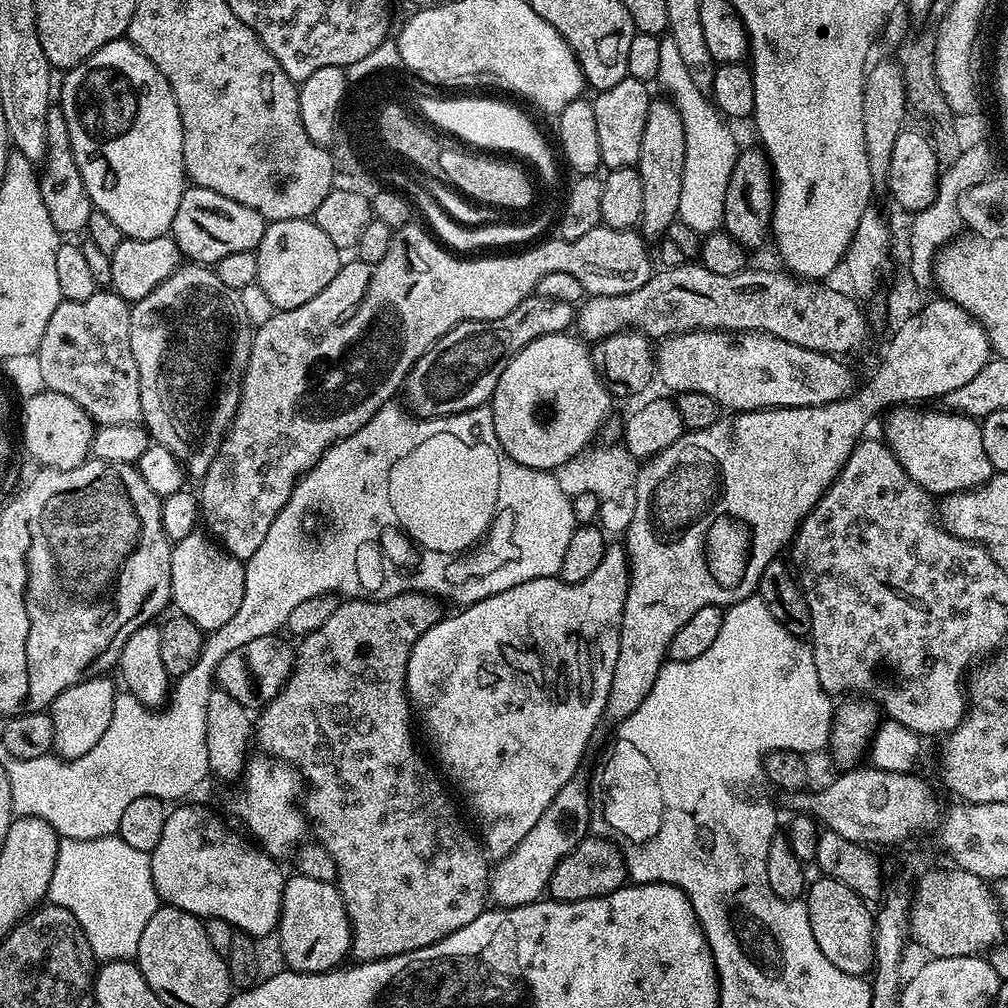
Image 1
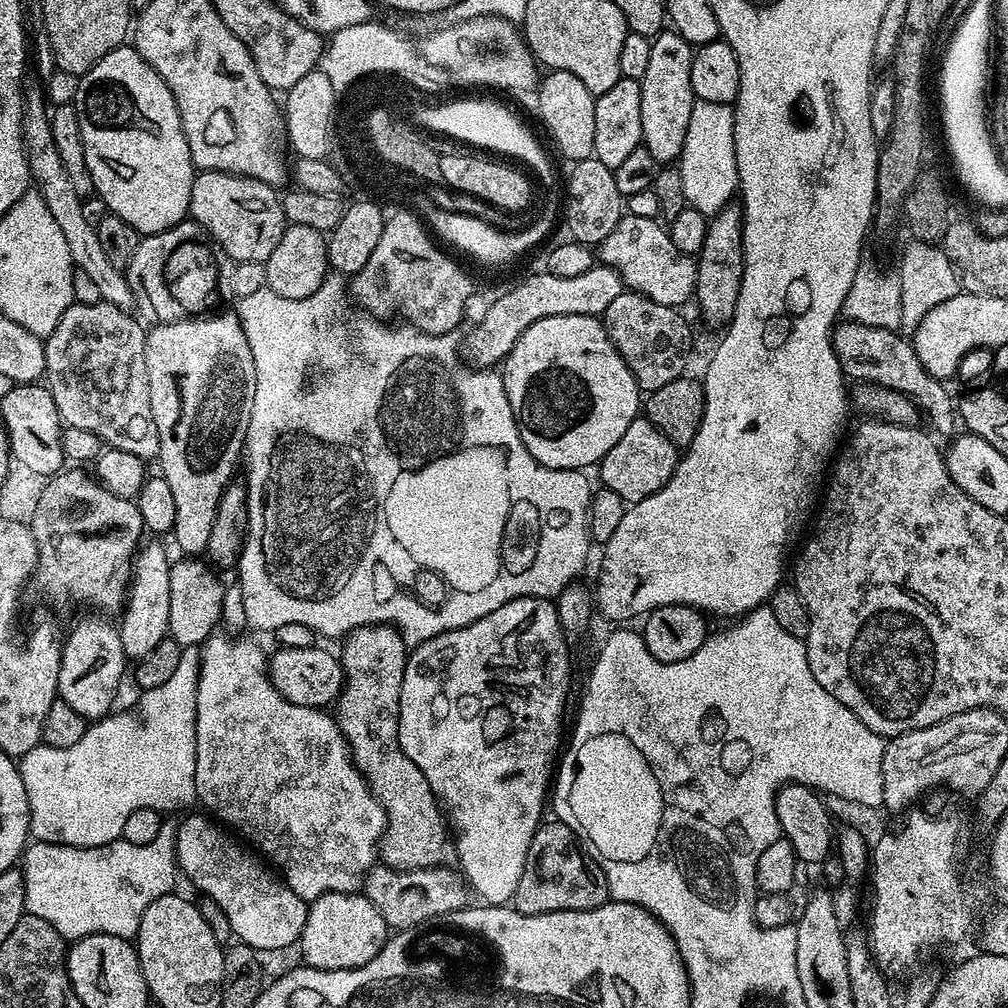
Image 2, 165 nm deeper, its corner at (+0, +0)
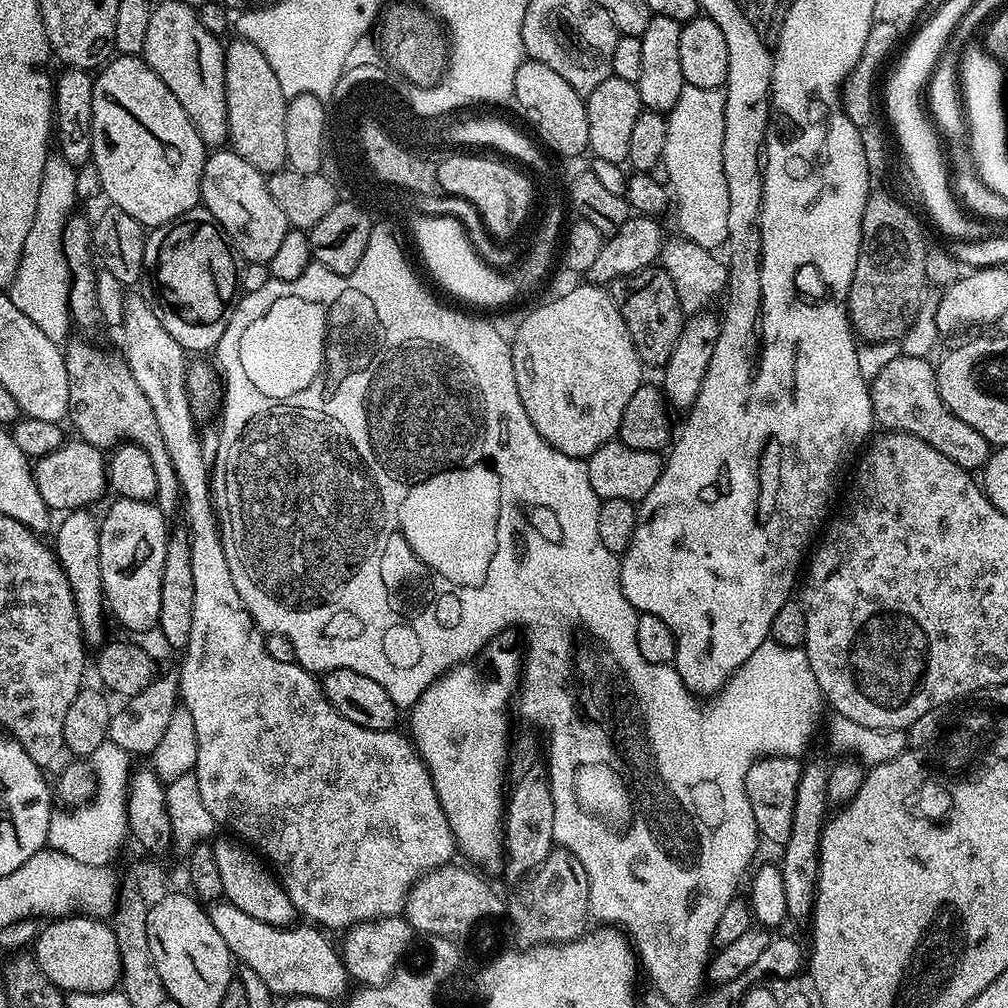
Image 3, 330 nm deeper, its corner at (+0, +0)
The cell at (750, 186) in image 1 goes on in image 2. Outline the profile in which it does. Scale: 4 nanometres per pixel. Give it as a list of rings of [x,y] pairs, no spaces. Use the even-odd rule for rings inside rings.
[[[729,202],[707,221],[704,245],[698,253],[694,300],[695,303],[700,303],[700,312],[710,327],[723,329],[731,322],[738,302],[743,273],[744,210],[739,203]]]

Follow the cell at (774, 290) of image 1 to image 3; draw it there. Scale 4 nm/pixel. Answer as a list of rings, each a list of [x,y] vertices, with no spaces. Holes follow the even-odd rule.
[[[903,355],[894,358],[894,362],[888,362],[886,366],[882,366],[882,370],[878,370],[876,377],[870,381],[870,391],[872,393],[872,414],[875,423],[879,427],[881,424],[881,429],[910,434],[914,438],[926,442],[934,450],[938,450],[938,454],[946,454],[946,458],[950,458],[950,462],[963,468],[969,470],[983,469],[990,455],[988,440],[982,438],[982,434],[978,434],[978,430],[966,426],[966,422],[962,422],[953,412],[948,411],[936,389],[935,367],[927,359]]]

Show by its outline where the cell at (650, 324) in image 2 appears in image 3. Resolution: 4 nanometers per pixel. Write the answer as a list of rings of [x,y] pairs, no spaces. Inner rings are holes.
[[[659,266],[643,268],[641,272],[620,276],[612,281],[610,291],[622,314],[622,322],[626,322],[626,330],[630,330],[630,338],[634,342],[634,350],[638,354],[641,365],[648,367],[649,364],[656,370],[663,369],[670,354],[674,354],[674,345],[678,343],[678,334],[682,334],[686,319],[682,306],[678,302],[678,290],[674,290],[674,282],[670,282],[670,274],[666,274]]]

